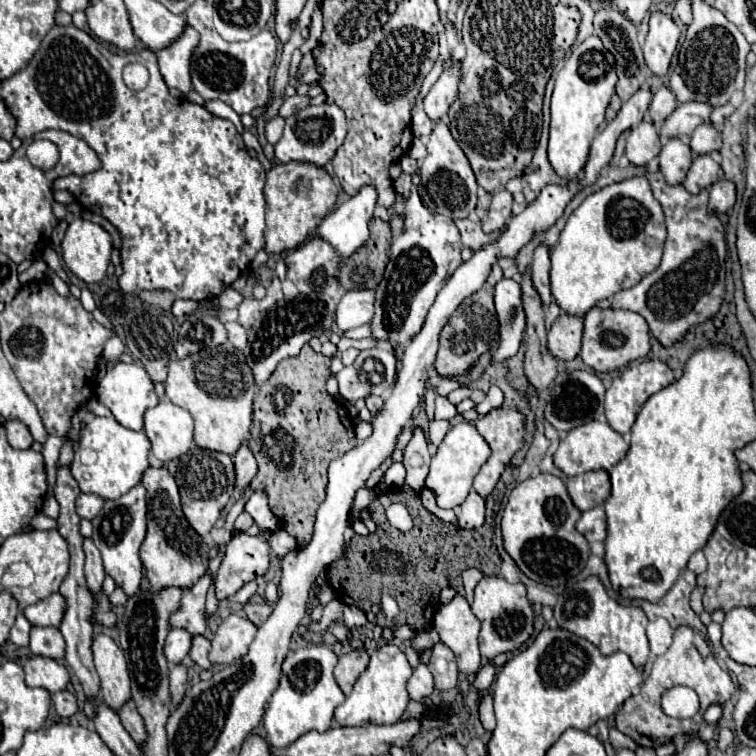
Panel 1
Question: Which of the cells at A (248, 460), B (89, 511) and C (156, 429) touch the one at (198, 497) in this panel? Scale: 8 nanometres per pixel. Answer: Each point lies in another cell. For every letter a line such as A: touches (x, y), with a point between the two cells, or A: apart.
A: touches (235, 481)
B: apart
C: touches (186, 451)

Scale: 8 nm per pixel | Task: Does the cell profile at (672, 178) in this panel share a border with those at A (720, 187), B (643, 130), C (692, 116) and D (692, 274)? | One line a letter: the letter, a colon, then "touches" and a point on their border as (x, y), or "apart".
A: apart
B: touches (660, 150)
C: touches (675, 138)
D: touches (665, 180)

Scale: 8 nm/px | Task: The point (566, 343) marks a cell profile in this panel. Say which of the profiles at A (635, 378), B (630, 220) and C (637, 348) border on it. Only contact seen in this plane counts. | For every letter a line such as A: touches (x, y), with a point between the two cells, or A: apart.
A: apart
B: touches (571, 314)
C: touches (581, 336)

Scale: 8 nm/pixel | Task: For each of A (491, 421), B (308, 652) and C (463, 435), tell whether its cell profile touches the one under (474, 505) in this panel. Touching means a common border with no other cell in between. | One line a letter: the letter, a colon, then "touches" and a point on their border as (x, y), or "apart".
A: touches (478, 493)
B: apart
C: touches (463, 500)

